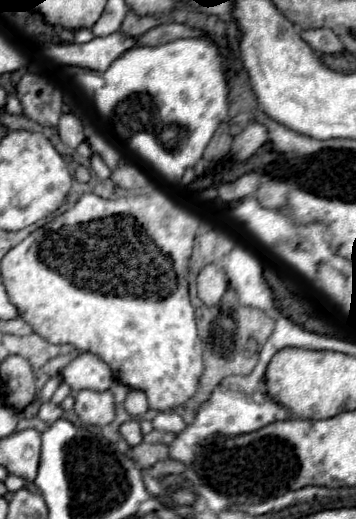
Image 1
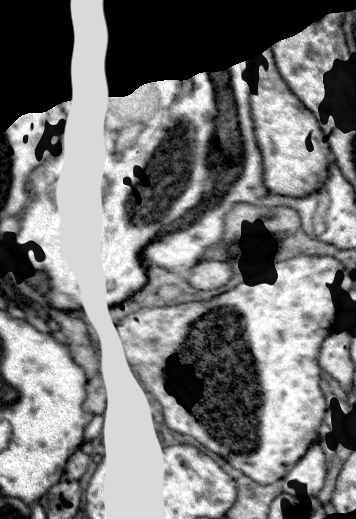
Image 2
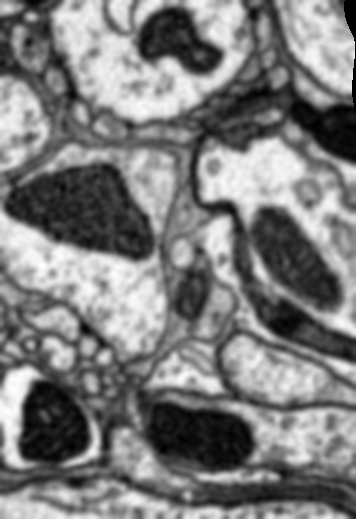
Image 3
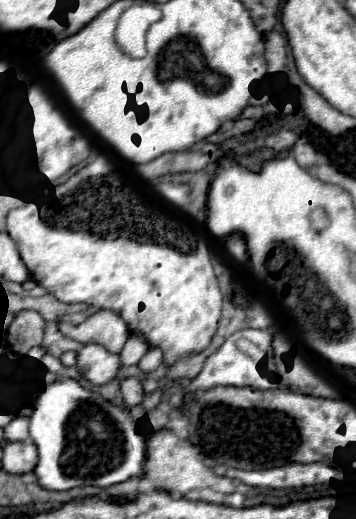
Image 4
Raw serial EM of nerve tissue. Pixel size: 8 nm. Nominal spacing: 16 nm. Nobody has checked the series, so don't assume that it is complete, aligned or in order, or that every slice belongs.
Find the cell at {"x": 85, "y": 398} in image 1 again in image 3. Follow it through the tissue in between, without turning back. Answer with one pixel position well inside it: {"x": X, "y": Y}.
{"x": 58, "y": 355}

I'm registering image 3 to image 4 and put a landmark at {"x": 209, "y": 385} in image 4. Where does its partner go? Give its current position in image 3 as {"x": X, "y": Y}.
{"x": 159, "y": 387}

